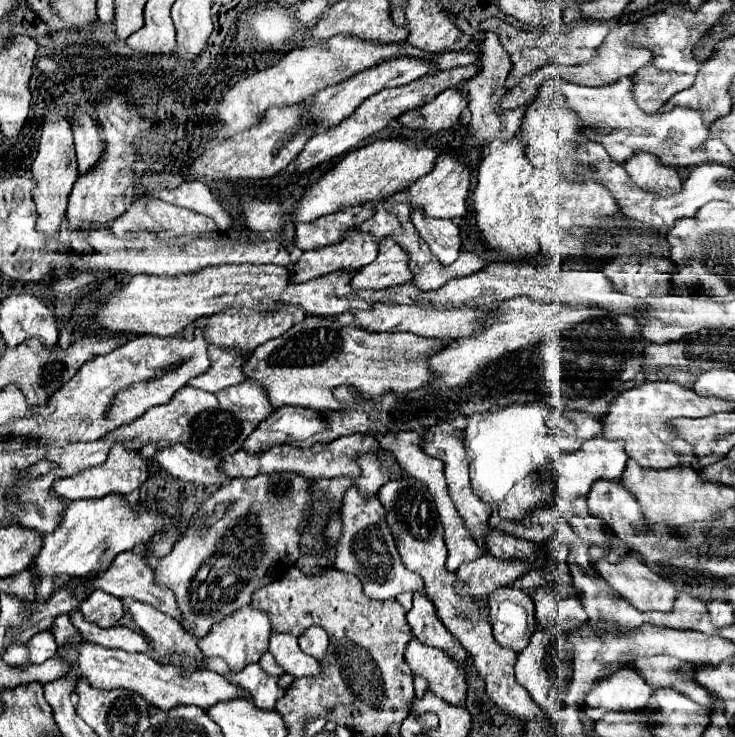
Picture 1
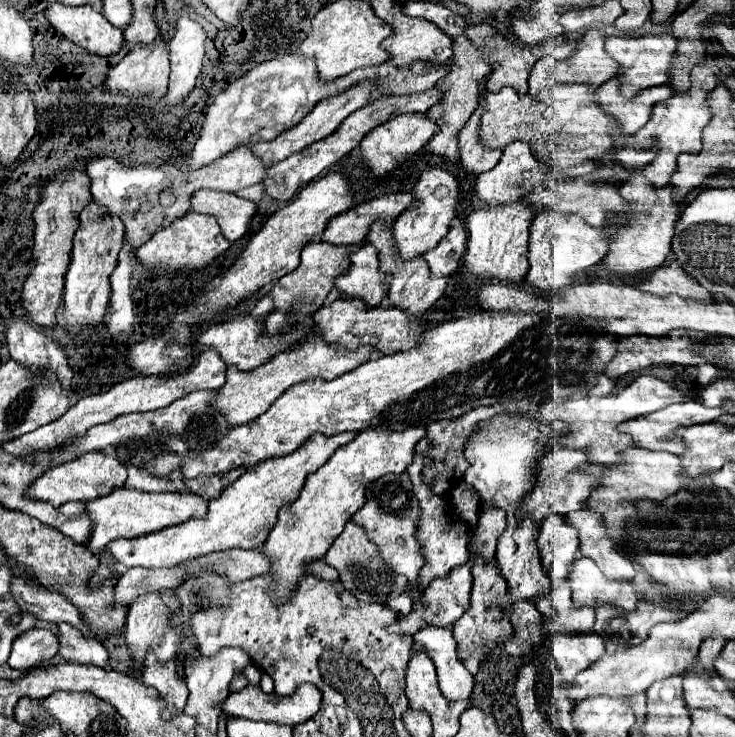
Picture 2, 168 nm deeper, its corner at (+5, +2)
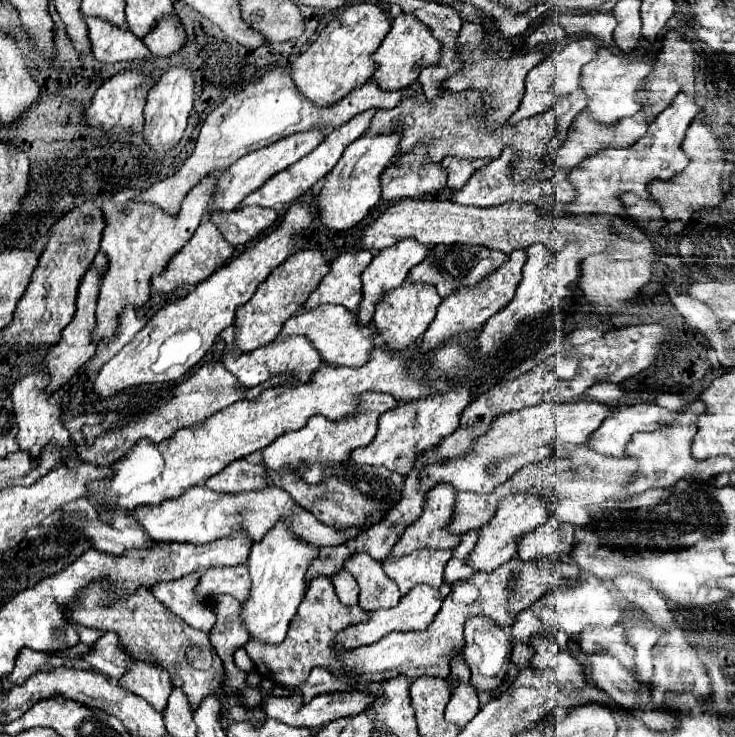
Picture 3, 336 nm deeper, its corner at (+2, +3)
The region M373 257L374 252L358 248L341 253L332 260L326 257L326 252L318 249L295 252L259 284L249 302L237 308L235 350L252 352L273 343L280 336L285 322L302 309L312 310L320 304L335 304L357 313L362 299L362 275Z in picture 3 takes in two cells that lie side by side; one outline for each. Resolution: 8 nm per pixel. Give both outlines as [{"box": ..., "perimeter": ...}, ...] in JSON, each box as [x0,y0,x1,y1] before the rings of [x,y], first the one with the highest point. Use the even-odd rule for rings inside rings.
[{"box":[304,248,374,313],"perimeter":[[[357,248],[332,259],[331,271],[309,295],[304,309],[312,310],[320,304],[335,304],[357,313],[362,299],[362,275],[373,257],[374,252]]]},{"box":[235,250,332,352],"perimeter":[[[299,250],[291,255],[277,271],[273,271],[259,284],[249,302],[236,310],[235,350],[240,352],[256,351],[256,348],[268,346],[278,339],[285,322],[304,309],[309,295],[312,295],[323,277],[331,271],[331,264],[332,261],[326,257],[326,252],[322,250]]]}]

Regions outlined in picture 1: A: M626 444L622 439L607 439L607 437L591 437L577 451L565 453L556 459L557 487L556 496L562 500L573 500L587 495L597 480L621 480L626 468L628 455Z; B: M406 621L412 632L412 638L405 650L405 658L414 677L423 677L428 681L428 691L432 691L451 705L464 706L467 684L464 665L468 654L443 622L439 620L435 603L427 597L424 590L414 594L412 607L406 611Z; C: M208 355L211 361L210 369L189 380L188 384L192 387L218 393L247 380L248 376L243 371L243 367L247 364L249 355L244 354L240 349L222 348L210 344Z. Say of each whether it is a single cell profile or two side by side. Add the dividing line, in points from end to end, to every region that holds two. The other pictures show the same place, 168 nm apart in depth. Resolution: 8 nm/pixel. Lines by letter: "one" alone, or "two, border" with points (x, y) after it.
A: one
B: two, border (412, 636), (419, 638), (429, 645), (443, 648), (452, 658), (455, 658), (463, 665)
C: one

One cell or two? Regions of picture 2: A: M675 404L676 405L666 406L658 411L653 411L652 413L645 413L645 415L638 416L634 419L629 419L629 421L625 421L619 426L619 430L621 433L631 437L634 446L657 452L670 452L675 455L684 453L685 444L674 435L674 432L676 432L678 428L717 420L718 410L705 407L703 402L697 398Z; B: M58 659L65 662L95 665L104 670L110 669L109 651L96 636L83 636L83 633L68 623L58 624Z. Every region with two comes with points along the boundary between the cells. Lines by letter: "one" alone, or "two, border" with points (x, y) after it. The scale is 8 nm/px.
A: one
B: one

